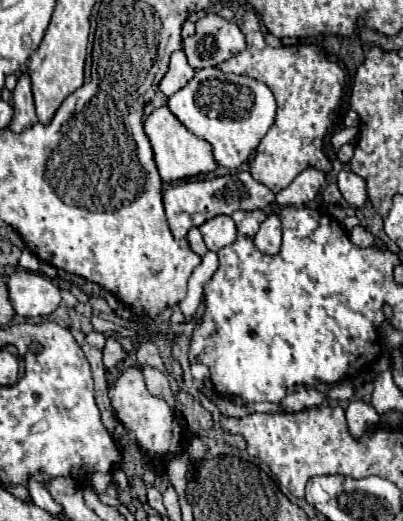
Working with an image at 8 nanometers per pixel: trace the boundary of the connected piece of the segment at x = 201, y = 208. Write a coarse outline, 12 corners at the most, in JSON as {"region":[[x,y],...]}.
{"region":[[249,172],[165,184],[175,238],[275,194]]}

